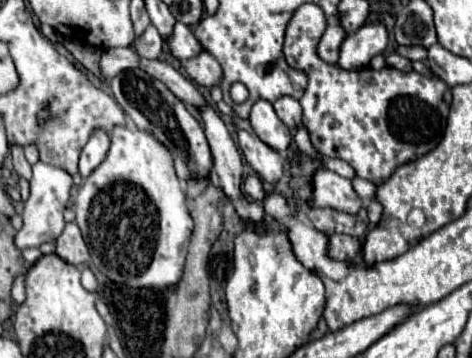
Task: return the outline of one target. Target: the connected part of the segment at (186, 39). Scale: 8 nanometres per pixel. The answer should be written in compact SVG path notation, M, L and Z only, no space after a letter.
M176 22L174 24L174 30L172 30L170 38L166 40L166 44L168 44L172 56L178 58L178 60L192 58L192 56L196 56L202 50L202 46L194 38L192 30L188 26L184 26L182 22Z

